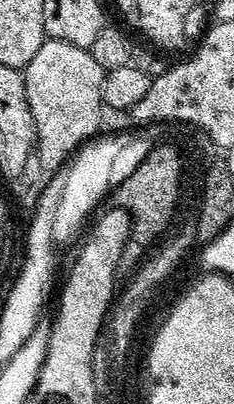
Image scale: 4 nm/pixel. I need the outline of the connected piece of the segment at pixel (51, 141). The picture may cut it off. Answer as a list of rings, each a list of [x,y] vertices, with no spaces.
[[[50,38],[44,39],[37,54],[22,69],[23,98],[33,129],[33,160],[42,171],[54,174],[64,163],[63,168],[76,149],[96,135],[101,113],[99,83],[104,71],[93,62],[88,49]]]

